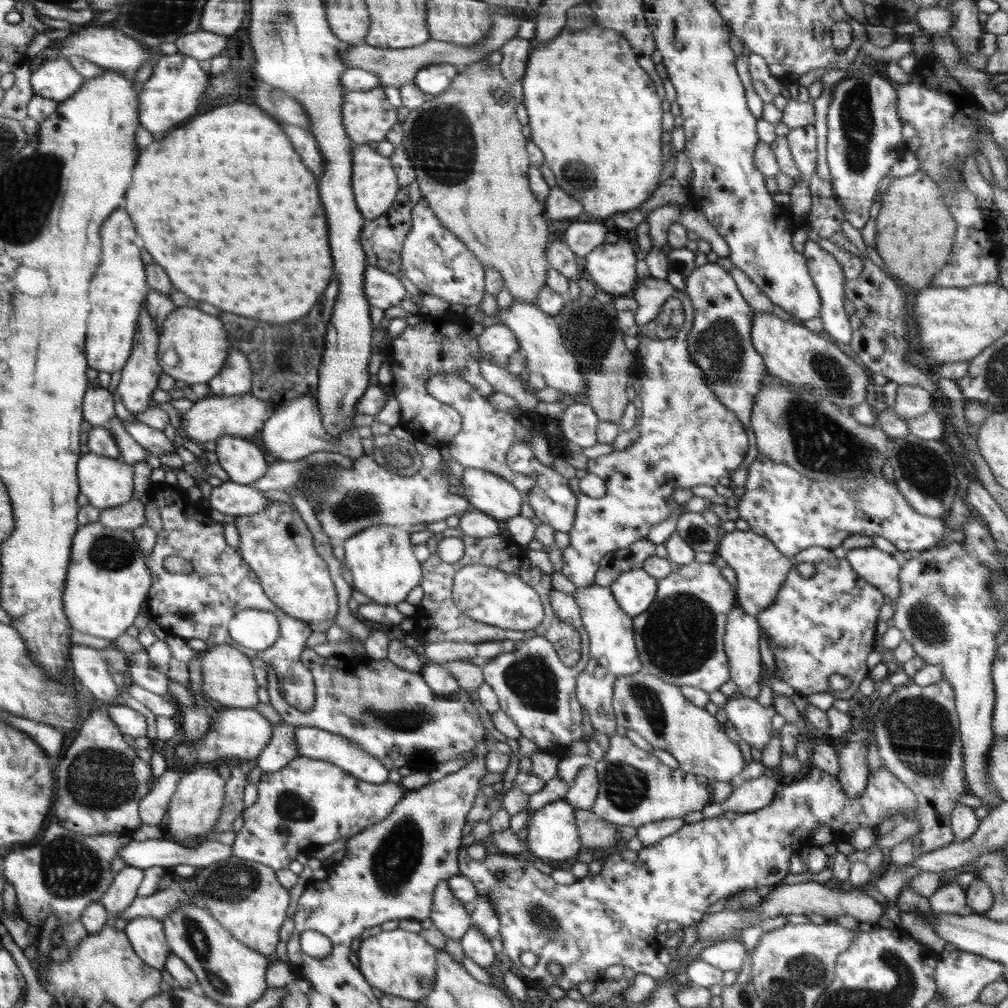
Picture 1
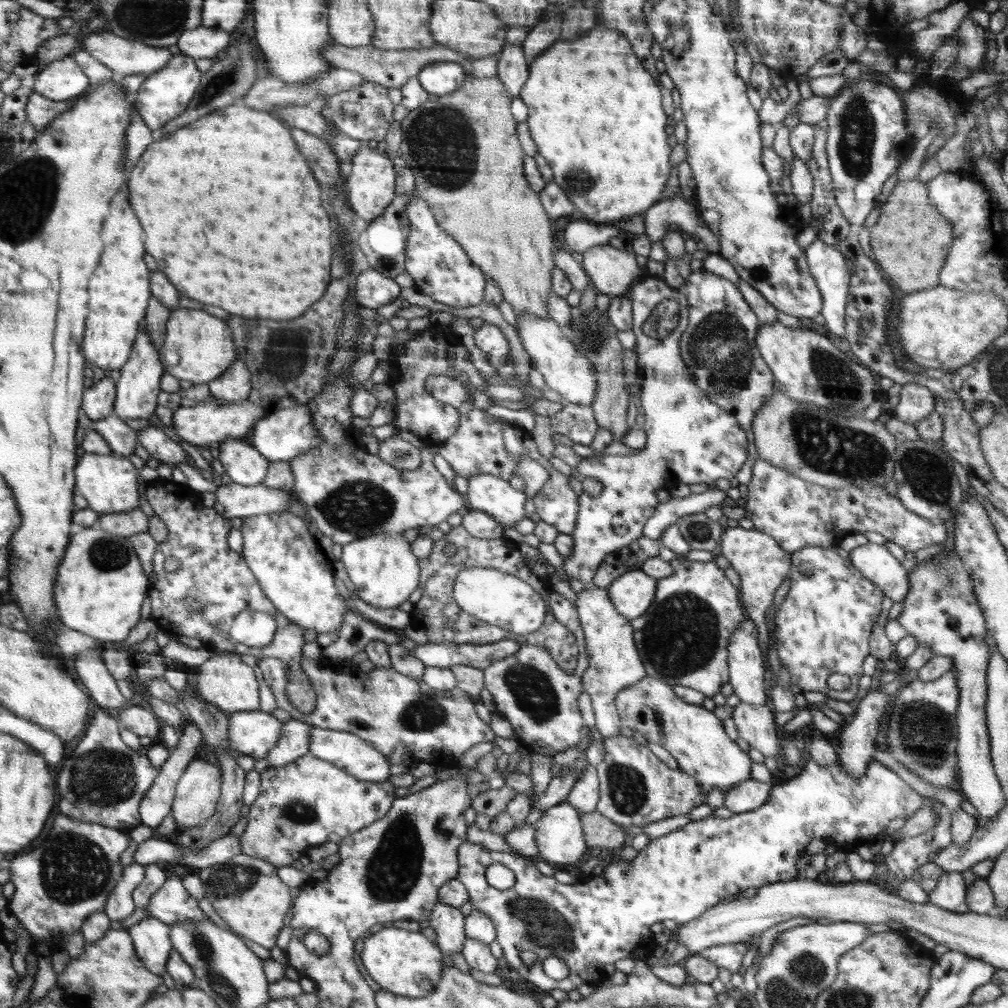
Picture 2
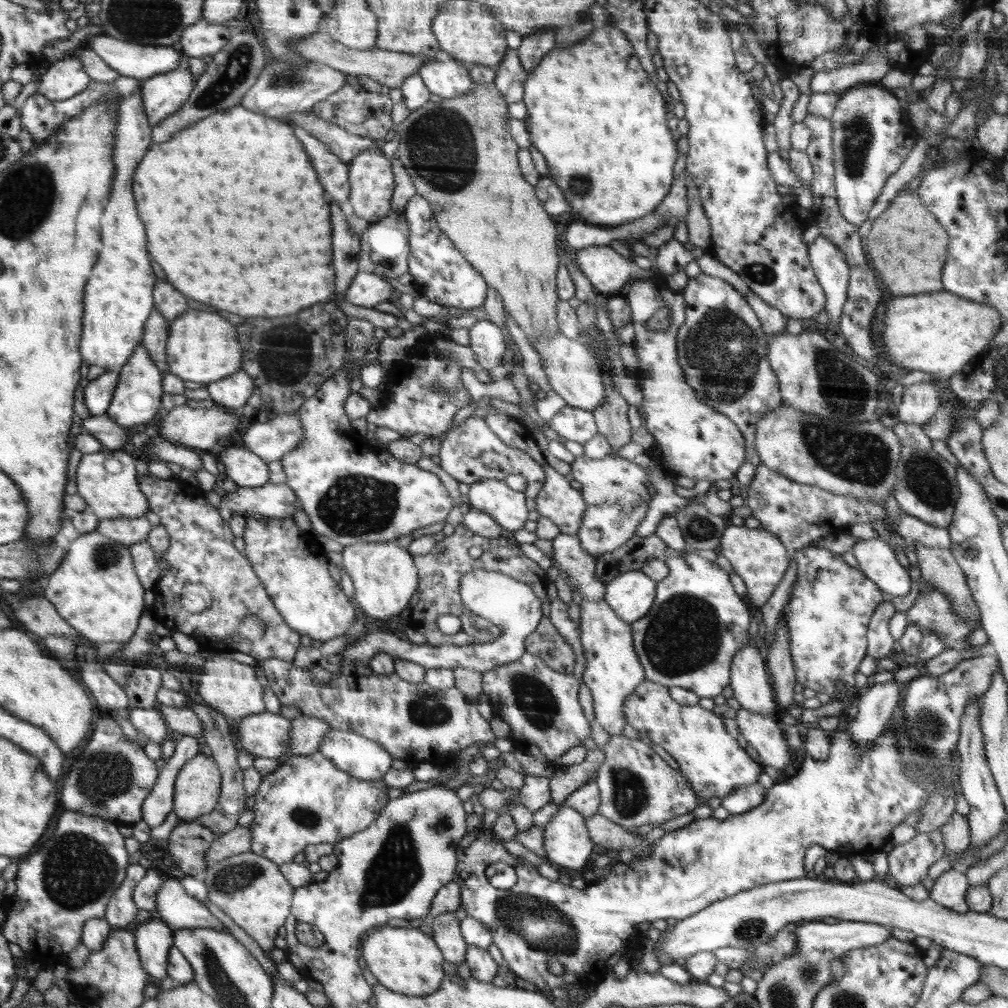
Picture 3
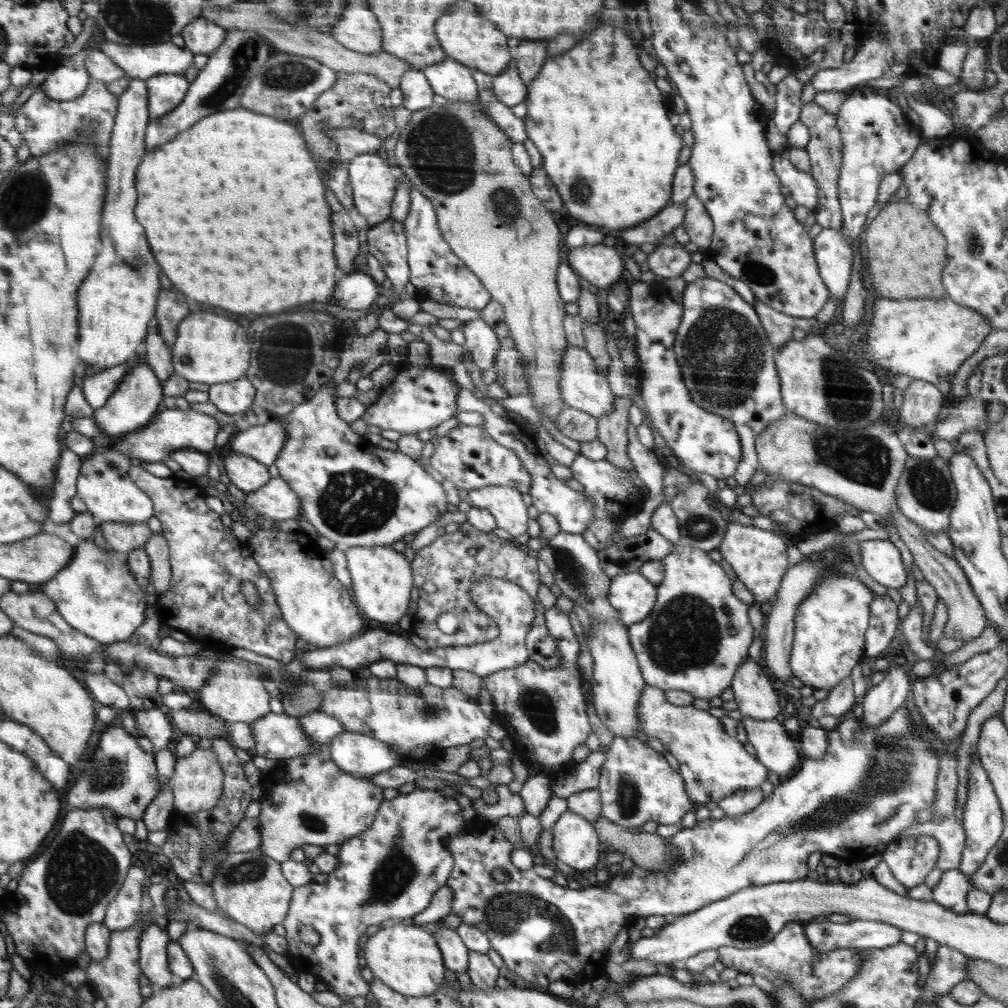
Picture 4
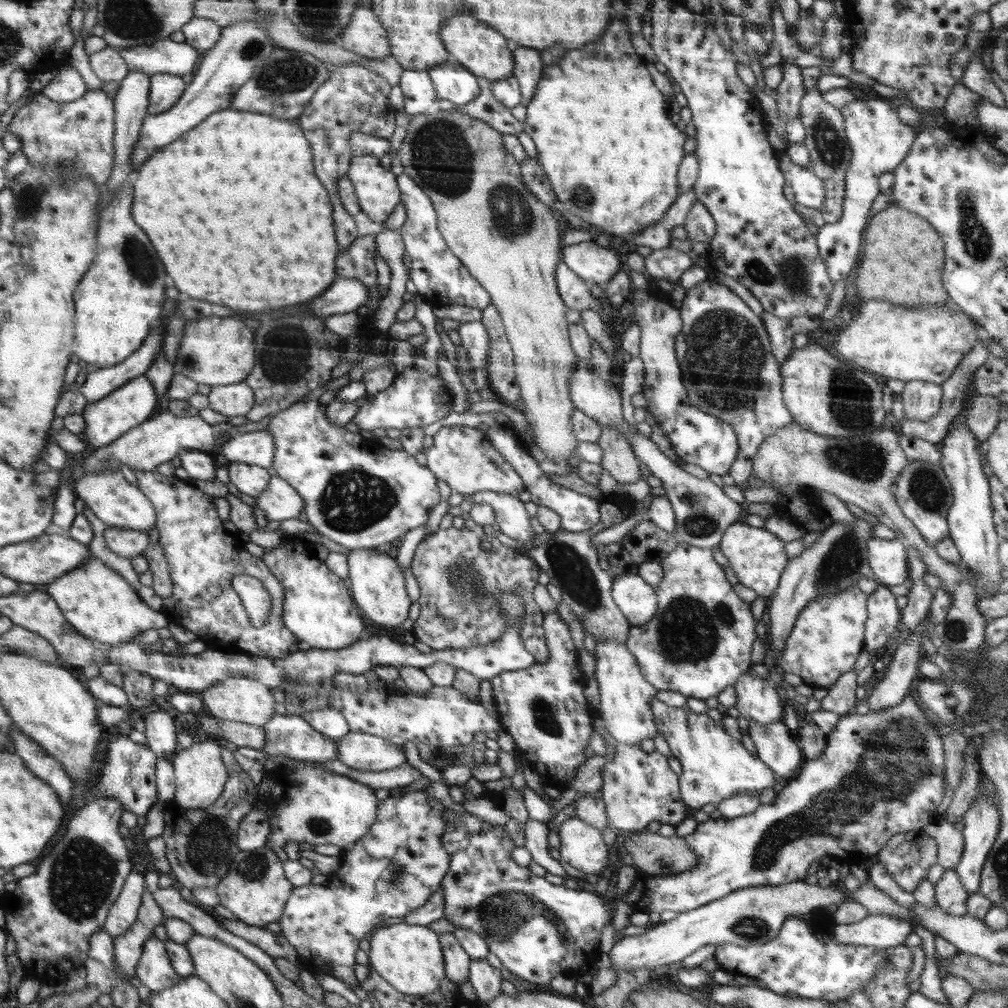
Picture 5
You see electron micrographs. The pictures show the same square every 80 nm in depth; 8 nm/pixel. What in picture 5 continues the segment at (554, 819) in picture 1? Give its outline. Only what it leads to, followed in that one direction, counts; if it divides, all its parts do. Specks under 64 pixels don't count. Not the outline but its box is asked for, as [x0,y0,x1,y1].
[558,816,610,876]

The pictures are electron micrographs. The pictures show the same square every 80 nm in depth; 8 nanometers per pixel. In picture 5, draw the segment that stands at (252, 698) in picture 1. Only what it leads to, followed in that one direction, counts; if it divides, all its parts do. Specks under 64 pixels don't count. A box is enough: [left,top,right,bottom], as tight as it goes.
[201,676,276,727]

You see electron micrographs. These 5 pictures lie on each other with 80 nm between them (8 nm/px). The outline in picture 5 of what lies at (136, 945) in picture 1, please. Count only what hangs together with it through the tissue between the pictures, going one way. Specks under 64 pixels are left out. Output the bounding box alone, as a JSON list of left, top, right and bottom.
[137,937,180,993]

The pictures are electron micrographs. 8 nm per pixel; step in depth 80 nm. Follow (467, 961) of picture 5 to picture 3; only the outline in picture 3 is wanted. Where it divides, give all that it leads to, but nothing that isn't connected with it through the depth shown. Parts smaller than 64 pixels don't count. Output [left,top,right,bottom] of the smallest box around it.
[429,912,468,966]

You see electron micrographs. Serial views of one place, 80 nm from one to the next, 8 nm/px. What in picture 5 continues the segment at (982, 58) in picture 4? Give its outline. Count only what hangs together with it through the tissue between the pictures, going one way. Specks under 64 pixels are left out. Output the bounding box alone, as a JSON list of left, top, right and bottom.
[962,52,1006,108]

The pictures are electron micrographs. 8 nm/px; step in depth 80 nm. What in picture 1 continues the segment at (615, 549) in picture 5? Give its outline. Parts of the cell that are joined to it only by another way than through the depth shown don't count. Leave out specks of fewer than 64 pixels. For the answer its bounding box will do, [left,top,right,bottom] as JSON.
[594,539,656,587]

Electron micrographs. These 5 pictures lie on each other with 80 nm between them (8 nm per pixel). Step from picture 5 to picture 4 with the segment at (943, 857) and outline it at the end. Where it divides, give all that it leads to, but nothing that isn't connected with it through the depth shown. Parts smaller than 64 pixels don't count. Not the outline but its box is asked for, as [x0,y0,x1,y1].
[898,815,966,872]

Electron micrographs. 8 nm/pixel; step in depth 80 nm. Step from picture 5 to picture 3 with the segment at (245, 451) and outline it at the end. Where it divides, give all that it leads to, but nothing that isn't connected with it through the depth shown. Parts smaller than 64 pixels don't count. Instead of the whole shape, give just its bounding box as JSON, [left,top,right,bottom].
[242,411,303,463]

